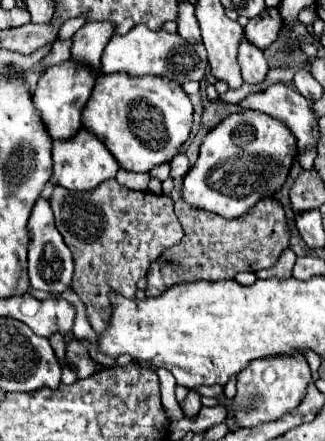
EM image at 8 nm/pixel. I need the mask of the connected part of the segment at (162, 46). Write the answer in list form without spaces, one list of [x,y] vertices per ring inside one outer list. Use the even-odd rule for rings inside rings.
[[[144,24],[134,26],[124,36],[114,34],[102,54],[102,74],[114,74],[114,72],[126,72],[132,76],[150,74],[174,80],[178,84],[184,84],[186,80],[202,80],[206,66],[208,60],[204,46],[188,46],[188,42],[180,38],[180,34],[168,34],[166,30],[152,32]]]

